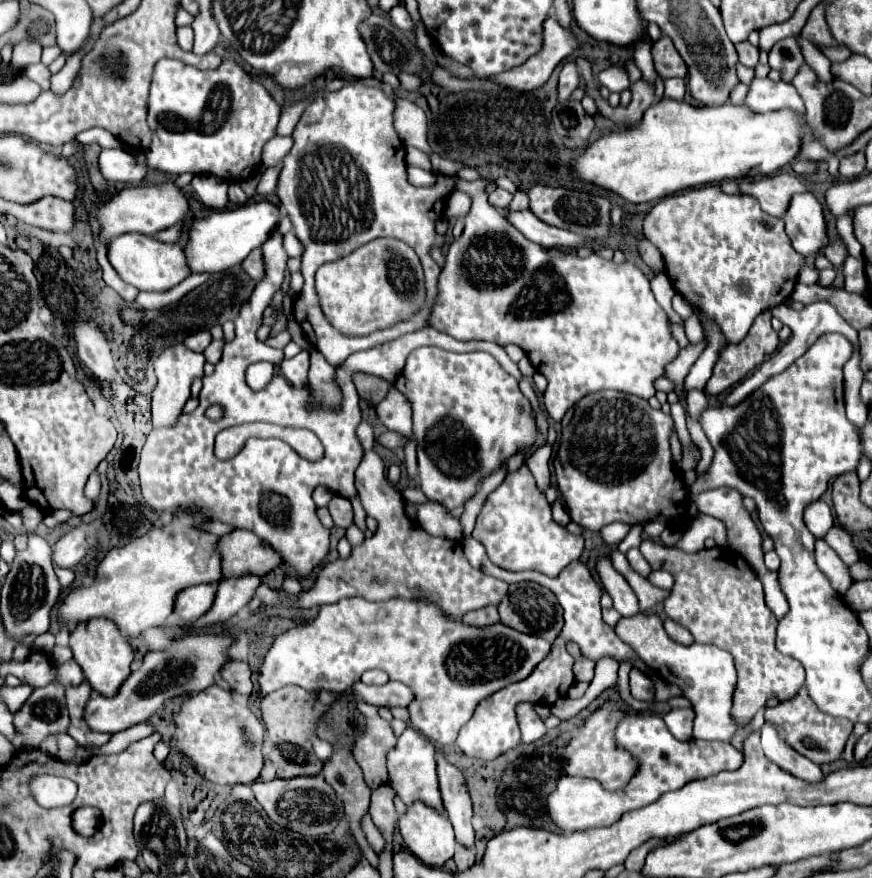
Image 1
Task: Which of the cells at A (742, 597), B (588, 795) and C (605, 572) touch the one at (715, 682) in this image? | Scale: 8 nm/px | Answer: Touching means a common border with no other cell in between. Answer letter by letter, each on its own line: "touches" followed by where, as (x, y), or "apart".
A: touches (736, 675)
B: touches (711, 740)
C: touches (630, 615)

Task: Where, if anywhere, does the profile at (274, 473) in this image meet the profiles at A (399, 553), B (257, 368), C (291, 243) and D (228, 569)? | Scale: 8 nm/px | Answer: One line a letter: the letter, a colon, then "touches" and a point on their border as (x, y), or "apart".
A: touches (354, 473)
B: touches (268, 383)
C: touches (283, 247)
D: touches (263, 541)

